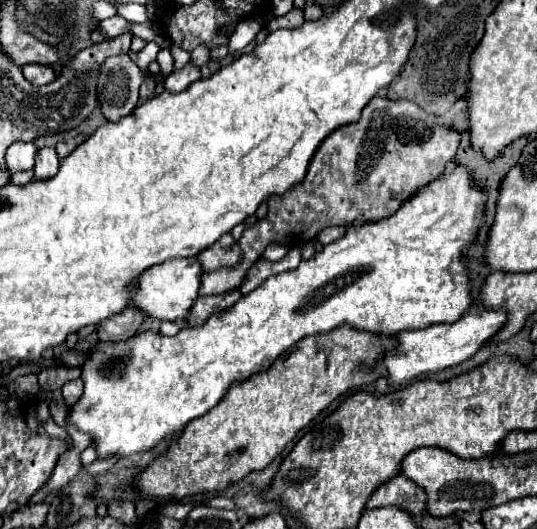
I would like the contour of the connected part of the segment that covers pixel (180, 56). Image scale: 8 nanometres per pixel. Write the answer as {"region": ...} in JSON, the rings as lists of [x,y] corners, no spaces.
{"region":[[[175,44],[171,45],[170,50],[174,58],[173,72],[177,72],[177,70],[181,70],[181,66],[185,66],[185,64],[189,62],[191,54],[189,54],[189,52],[185,52],[185,50],[181,50],[181,48],[177,48]]]}

